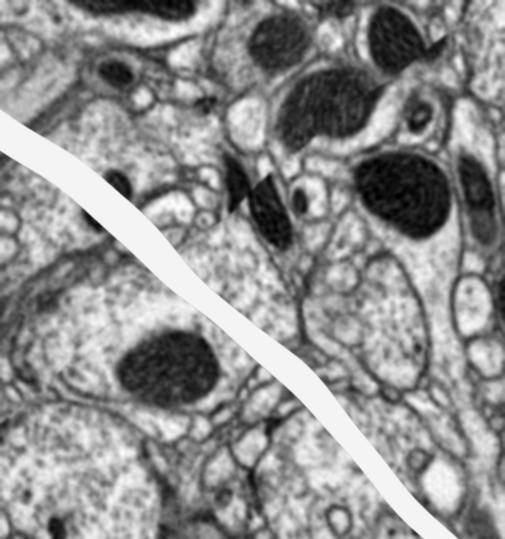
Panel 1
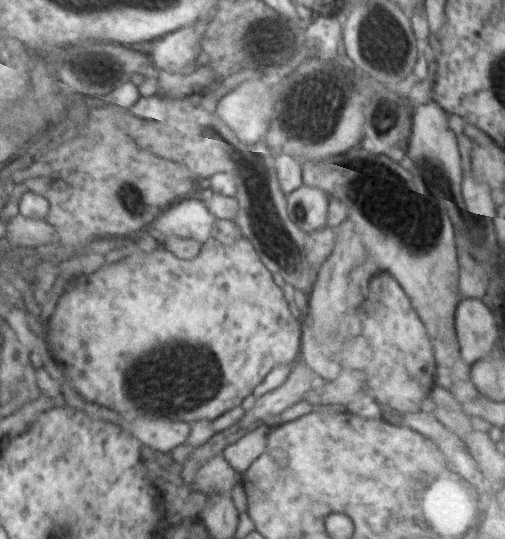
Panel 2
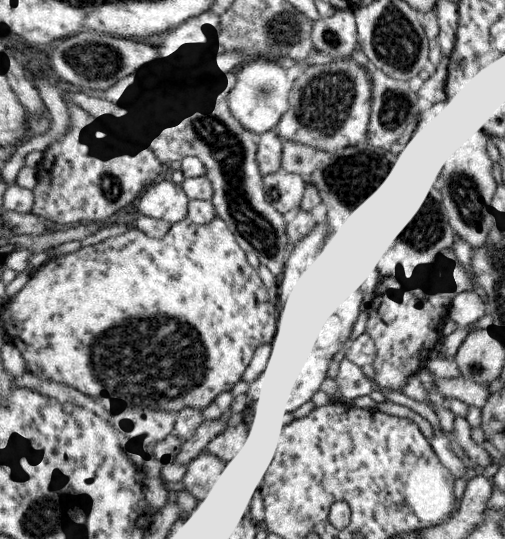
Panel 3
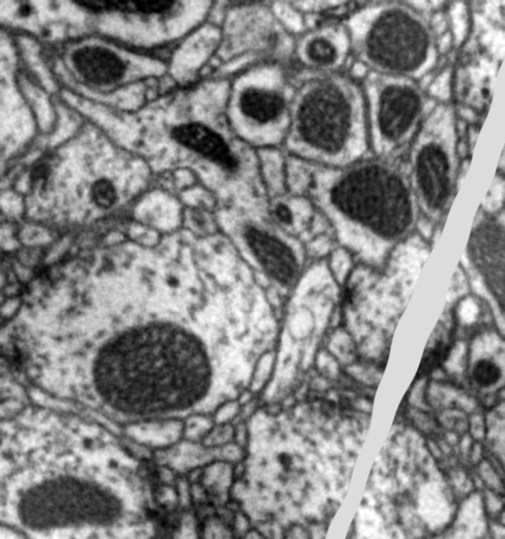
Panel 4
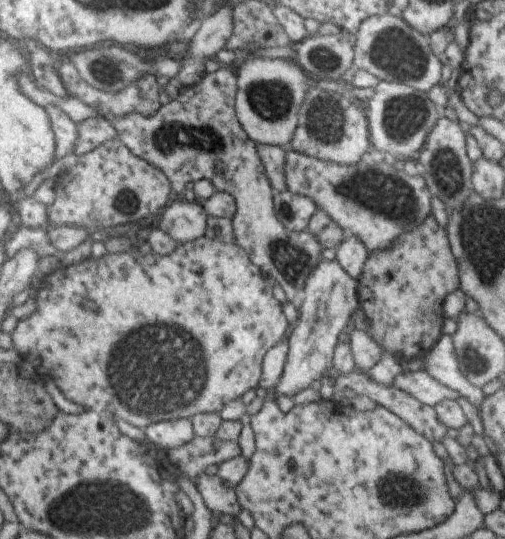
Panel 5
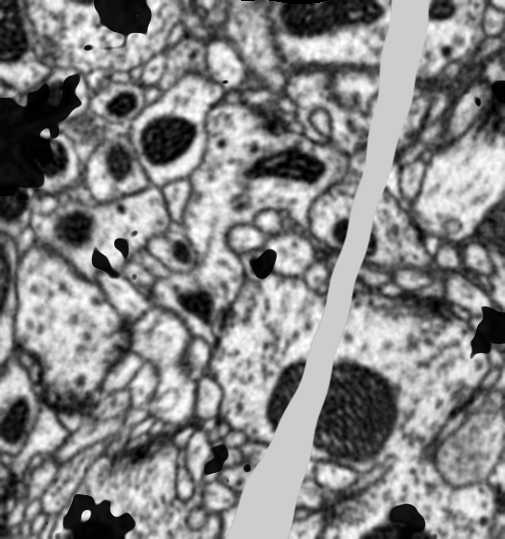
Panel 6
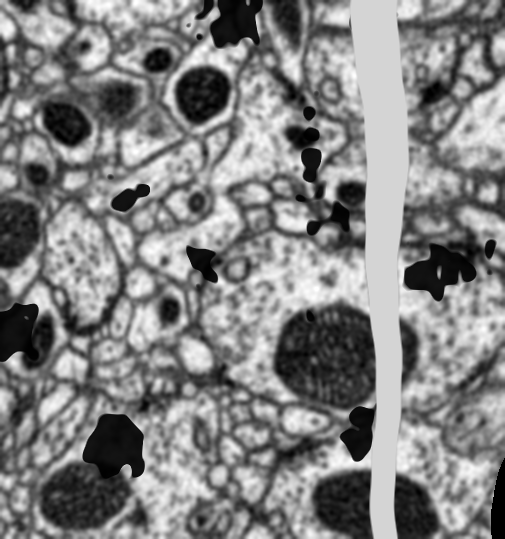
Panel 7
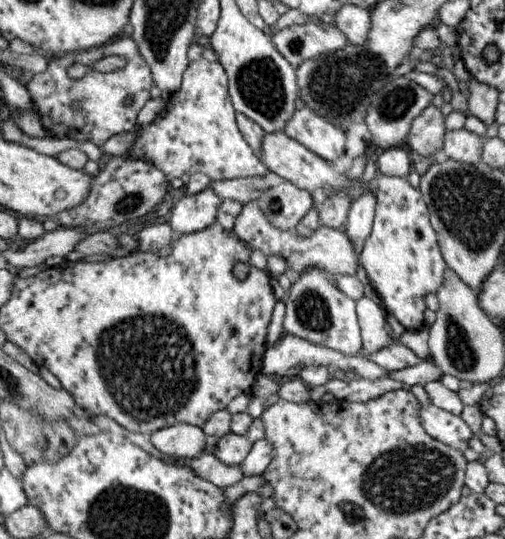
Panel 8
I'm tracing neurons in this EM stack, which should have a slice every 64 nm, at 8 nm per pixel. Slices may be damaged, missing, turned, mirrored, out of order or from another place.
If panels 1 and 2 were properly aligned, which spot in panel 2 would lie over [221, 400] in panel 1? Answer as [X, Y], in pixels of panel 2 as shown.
[223, 409]

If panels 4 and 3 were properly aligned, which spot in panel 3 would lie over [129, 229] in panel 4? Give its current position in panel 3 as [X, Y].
[139, 222]

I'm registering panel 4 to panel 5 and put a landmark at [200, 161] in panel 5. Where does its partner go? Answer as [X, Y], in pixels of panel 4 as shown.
[182, 155]

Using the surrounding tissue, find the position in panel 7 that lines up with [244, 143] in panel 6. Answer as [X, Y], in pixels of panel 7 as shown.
[268, 106]

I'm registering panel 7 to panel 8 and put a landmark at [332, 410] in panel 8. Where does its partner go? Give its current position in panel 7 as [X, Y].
[153, 410]

